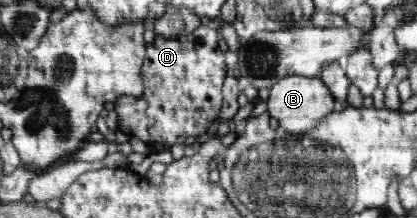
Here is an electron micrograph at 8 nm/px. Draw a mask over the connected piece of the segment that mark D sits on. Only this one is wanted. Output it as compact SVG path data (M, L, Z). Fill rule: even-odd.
M203 23L191 34L166 37L155 36L152 43L146 43L145 58L141 66L141 80L144 93L139 97L121 96L114 102L114 110L118 114L119 129L129 136L137 136L147 145L156 146L156 151L171 145L182 145L191 136L201 136L207 133L211 123L220 116L223 102L222 84L226 77L225 55L219 49L217 29Z

